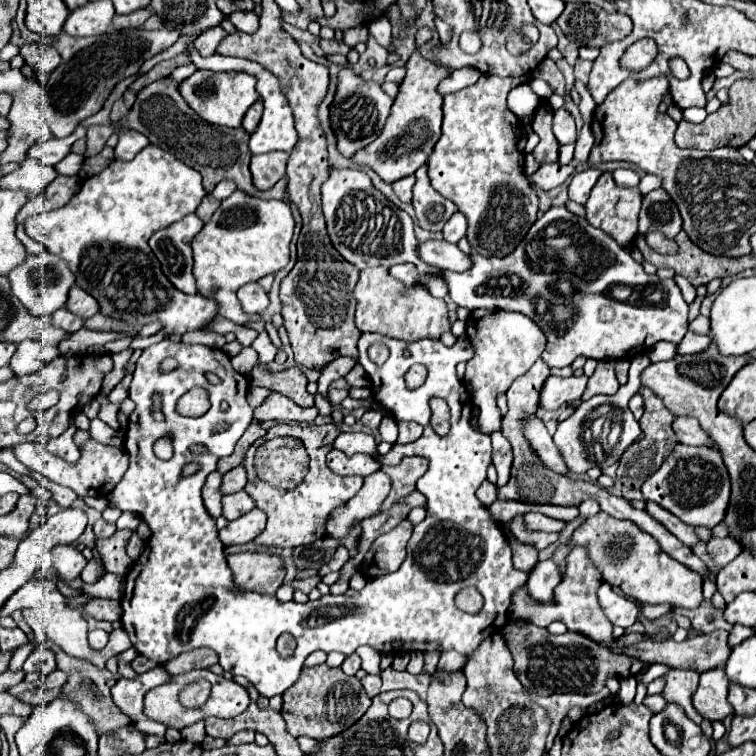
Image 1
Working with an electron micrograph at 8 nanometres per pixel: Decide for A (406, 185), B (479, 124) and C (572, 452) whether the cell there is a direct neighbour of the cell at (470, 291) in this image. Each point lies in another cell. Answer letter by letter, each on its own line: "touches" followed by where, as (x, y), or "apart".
A: apart
B: touches (508, 253)
C: touches (637, 353)

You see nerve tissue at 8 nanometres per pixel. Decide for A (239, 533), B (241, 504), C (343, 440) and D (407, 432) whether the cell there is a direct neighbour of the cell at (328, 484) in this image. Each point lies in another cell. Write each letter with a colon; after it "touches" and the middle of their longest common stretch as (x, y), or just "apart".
A: touches (266, 520)
B: touches (251, 497)
C: touches (335, 440)
D: apart

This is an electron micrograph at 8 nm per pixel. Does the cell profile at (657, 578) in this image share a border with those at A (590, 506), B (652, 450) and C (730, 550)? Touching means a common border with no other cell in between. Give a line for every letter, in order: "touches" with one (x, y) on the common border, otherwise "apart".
A: touches (593, 515)
B: apart
C: apart

